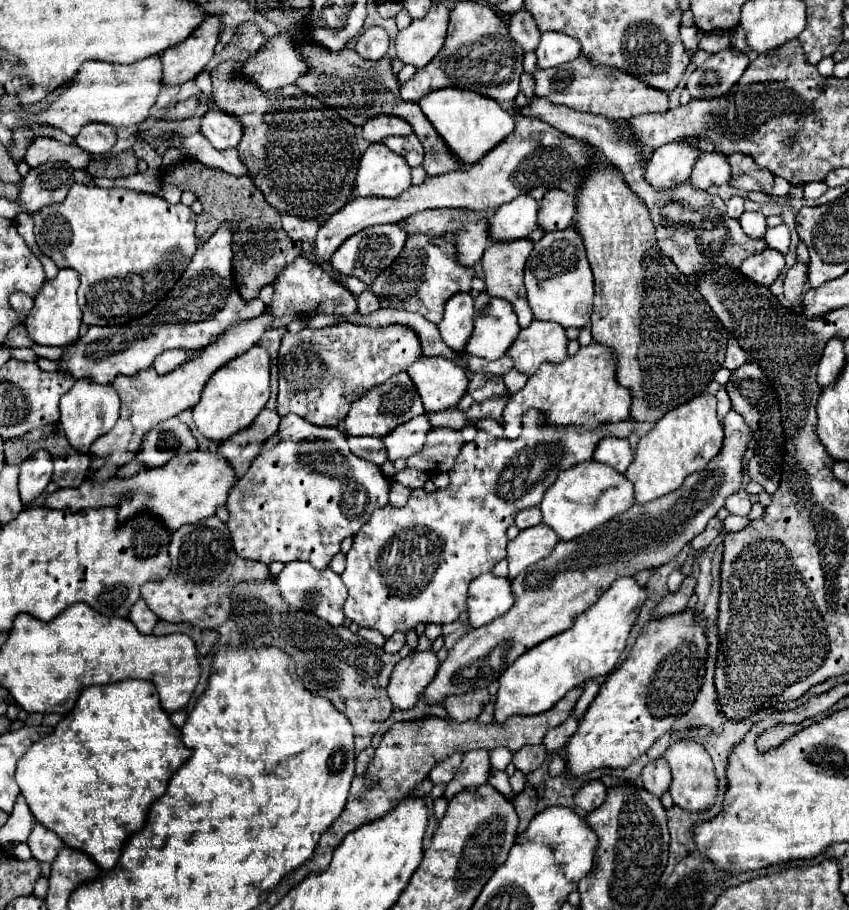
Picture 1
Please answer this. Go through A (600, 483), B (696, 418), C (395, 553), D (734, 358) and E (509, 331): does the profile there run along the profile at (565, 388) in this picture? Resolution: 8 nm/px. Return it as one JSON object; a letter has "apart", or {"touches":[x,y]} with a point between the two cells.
{"A":"apart","B":"apart","C":{"touches":[578,426]},"D":"apart","E":"apart"}

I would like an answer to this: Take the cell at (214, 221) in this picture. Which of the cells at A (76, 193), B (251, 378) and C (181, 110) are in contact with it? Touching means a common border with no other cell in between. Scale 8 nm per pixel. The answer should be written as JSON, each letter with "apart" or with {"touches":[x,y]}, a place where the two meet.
{"A":{"touches":[194,230]},"B":"apart","C":"apart"}

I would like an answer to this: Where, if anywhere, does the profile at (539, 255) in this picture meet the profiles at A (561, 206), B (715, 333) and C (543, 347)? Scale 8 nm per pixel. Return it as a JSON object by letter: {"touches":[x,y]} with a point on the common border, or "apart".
{"A":{"touches":[559,230]},"B":{"touches":[590,268]},"C":{"touches":[552,320]}}

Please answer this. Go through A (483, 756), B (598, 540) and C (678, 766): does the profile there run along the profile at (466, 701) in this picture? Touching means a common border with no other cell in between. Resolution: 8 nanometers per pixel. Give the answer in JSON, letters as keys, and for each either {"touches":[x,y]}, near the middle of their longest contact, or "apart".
{"A":"apart","B":{"touches":[462,695]},"C":"apart"}

